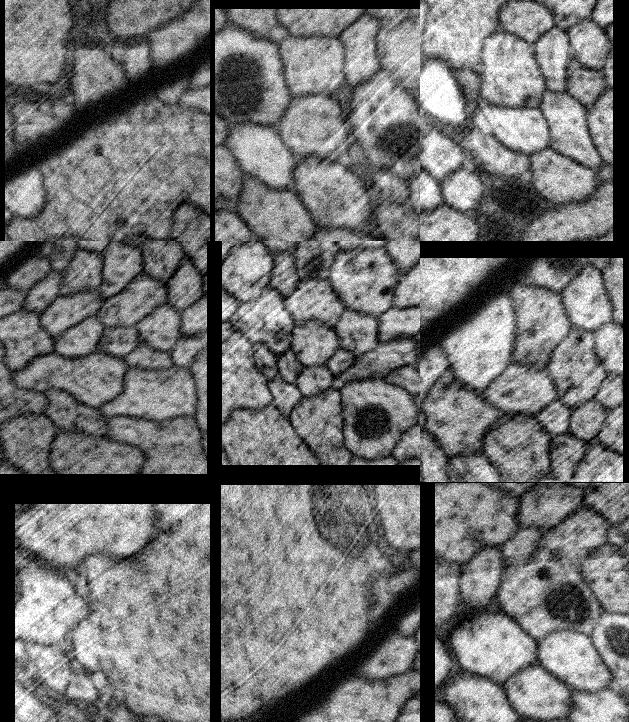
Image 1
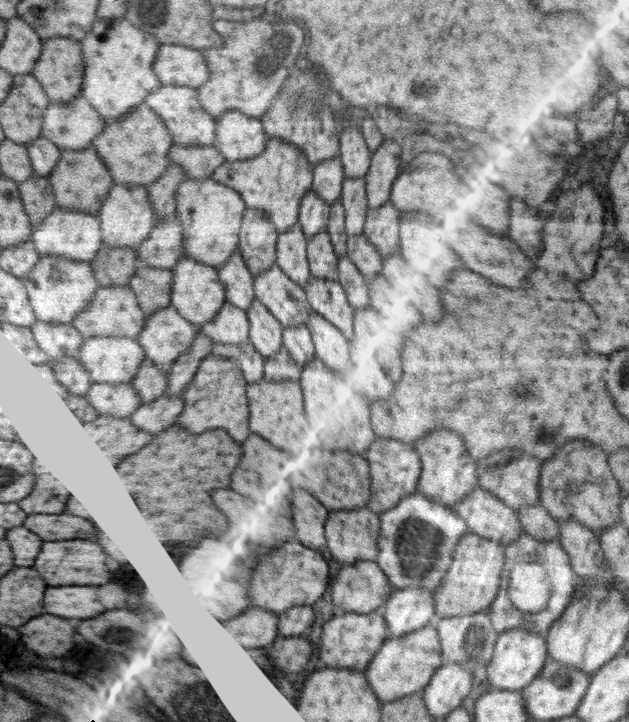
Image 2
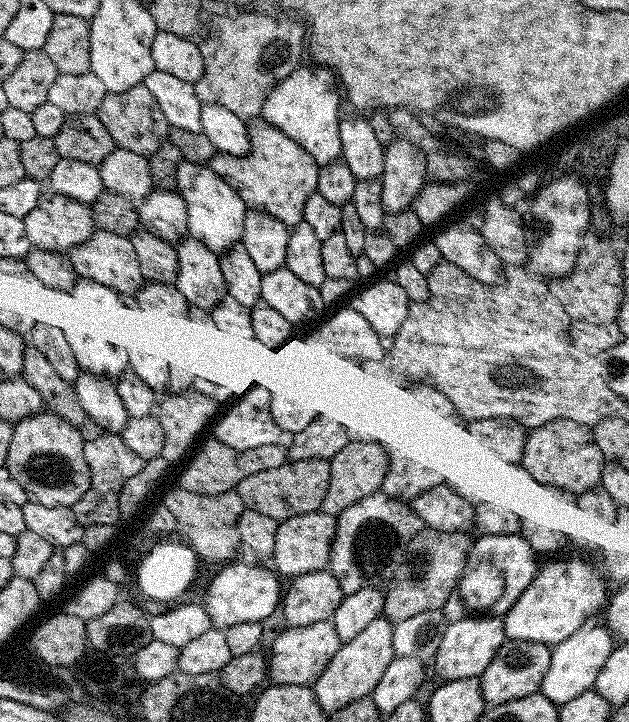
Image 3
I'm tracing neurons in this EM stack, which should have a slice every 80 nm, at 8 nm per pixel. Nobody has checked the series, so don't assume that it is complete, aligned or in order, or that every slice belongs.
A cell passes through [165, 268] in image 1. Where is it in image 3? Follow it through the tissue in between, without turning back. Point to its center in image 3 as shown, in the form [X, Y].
[267, 242]

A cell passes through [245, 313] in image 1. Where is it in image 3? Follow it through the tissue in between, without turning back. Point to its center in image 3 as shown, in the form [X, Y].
[165, 307]

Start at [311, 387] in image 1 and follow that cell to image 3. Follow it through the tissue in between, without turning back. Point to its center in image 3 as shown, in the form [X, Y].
[103, 403]

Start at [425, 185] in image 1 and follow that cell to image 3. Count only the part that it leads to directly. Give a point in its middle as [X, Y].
[211, 652]

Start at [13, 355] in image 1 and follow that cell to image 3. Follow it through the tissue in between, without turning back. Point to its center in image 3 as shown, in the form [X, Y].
[383, 303]

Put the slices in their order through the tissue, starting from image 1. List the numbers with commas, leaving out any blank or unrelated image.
1, 2, 3

